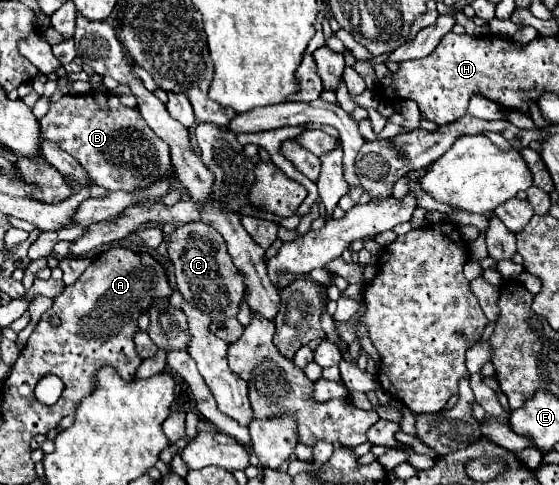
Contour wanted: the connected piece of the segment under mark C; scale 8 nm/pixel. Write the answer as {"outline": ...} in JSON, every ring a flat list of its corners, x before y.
{"outline":[[188,223,184,227,178,227,168,239,168,257,174,263,176,285,178,285,178,291,182,293,184,301,190,301,196,309,204,311,206,315,210,315,214,319,238,315,238,305,240,305,242,293,244,293,244,275,240,275,240,271,236,271,236,265,232,263,232,257,226,251,224,237,214,227,208,227,206,223]]}

